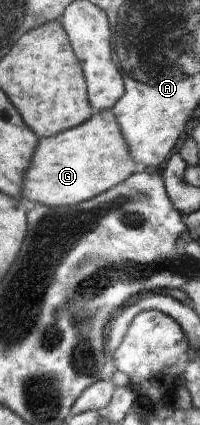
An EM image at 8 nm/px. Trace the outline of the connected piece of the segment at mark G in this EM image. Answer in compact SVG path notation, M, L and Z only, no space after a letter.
M111 110L97 111L91 120L75 128L38 138L28 170L24 172L19 198L47 208L72 206L107 192L142 169L136 160L132 160Z

